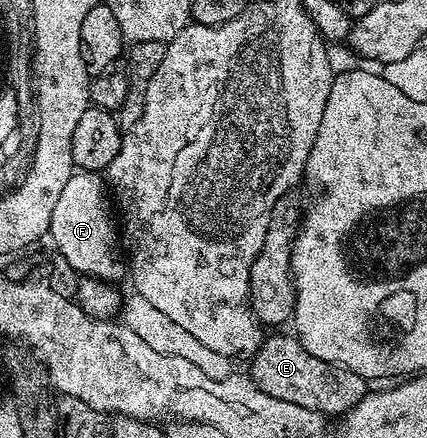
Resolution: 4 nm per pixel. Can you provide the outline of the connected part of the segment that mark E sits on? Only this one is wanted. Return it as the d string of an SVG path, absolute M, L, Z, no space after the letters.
M291 334L288 336L268 335L263 345L256 350L255 355L250 357L249 364L251 364L251 369L249 369L251 381L265 394L273 398L281 398L281 402L293 402L297 406L305 406L305 410L322 412L328 418L342 417L343 413L357 406L357 402L361 402L361 398L369 391L368 381L363 380L361 374L353 374L353 370L340 364L330 364L321 362L321 358L313 358L313 354L309 354L309 350L305 350L305 346L301 346L301 342Z

